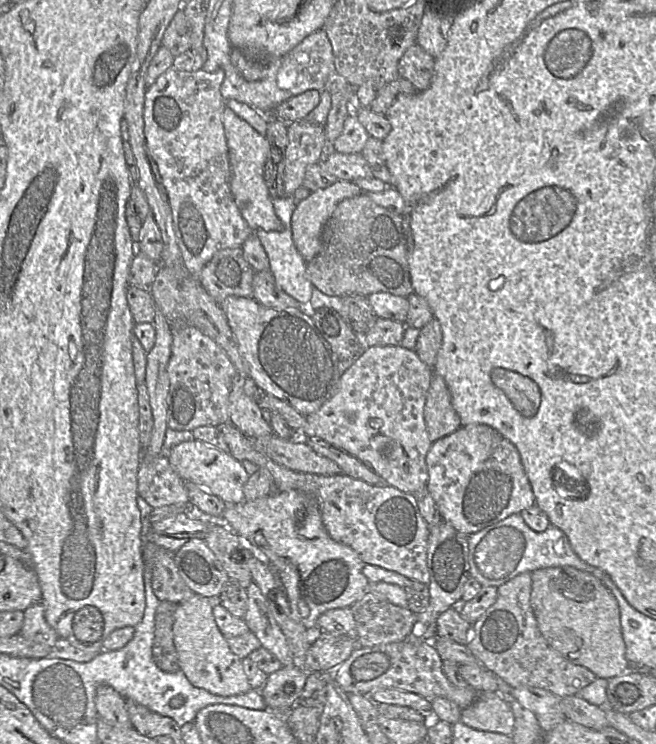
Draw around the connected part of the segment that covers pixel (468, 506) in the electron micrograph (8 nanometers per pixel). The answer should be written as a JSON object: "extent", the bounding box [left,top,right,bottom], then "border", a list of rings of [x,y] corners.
{"extent":[426,424,535,535],"border":[[[484,424],[462,426],[432,443],[426,456],[427,490],[442,520],[471,535],[535,504],[517,448]]]}

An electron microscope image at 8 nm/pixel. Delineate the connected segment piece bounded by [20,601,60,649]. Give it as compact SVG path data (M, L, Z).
M43 601L29 606L23 614L20 634L24 639L51 649L55 649L60 644L60 638L45 619Z

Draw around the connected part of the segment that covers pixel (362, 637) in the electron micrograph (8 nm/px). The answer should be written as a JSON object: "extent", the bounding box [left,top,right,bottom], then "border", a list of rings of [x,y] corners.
{"extent":[351,590,417,647],"border":[[[369,590],[351,610],[360,647],[405,640],[417,620],[416,614],[408,608],[395,605],[385,596]]]}

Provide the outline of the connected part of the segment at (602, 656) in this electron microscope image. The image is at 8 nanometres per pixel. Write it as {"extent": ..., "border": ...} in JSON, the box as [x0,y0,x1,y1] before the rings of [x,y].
{"extent":[531,567,629,679],"border":[[[573,567],[542,568],[532,572],[531,576],[531,607],[541,634],[553,649],[572,663],[586,667],[597,678],[611,679],[629,671],[618,602],[599,578]]]}

